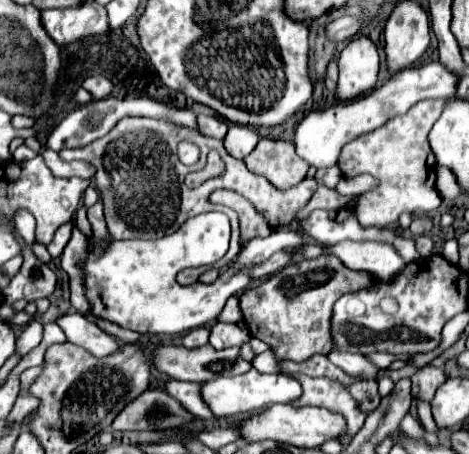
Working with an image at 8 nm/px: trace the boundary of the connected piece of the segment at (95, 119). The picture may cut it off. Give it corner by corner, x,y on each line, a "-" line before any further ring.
104,97
104,99
92,99
90,103
74,109
54,131
52,135
48,137
46,145
54,151
60,151
62,147
80,147
80,145
86,145
88,141
94,141
102,135
106,135
112,125
116,125
116,121
120,121
122,117
126,115
146,115
146,117
160,117
160,119
172,119
176,125
184,125
184,127
192,127
196,129
196,115
188,109
176,109
176,107
170,107
170,105
164,105
164,103
158,103
154,99
132,99
132,97
124,97
124,99
118,99
118,97

